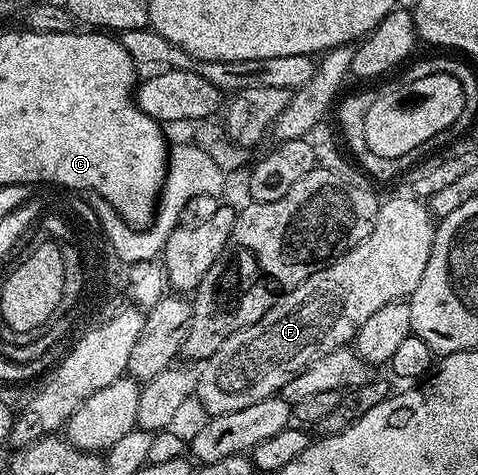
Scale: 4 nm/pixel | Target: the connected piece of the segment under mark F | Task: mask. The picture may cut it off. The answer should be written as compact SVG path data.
M411 196L404 198L384 198L380 203L378 220L374 220L374 228L366 240L362 240L352 250L335 258L327 266L314 272L298 288L283 294L250 328L242 328L234 332L214 352L214 356L203 359L196 376L195 401L204 405L205 415L238 412L238 408L246 408L250 404L258 404L258 400L266 400L279 395L280 390L298 372L302 372L314 360L324 354L347 347L355 339L358 328L378 312L378 308L386 308L386 304L407 299L418 288L418 280L422 280L422 272L426 272L426 260L430 260L430 248L434 244L436 222L434 215L423 201Z

